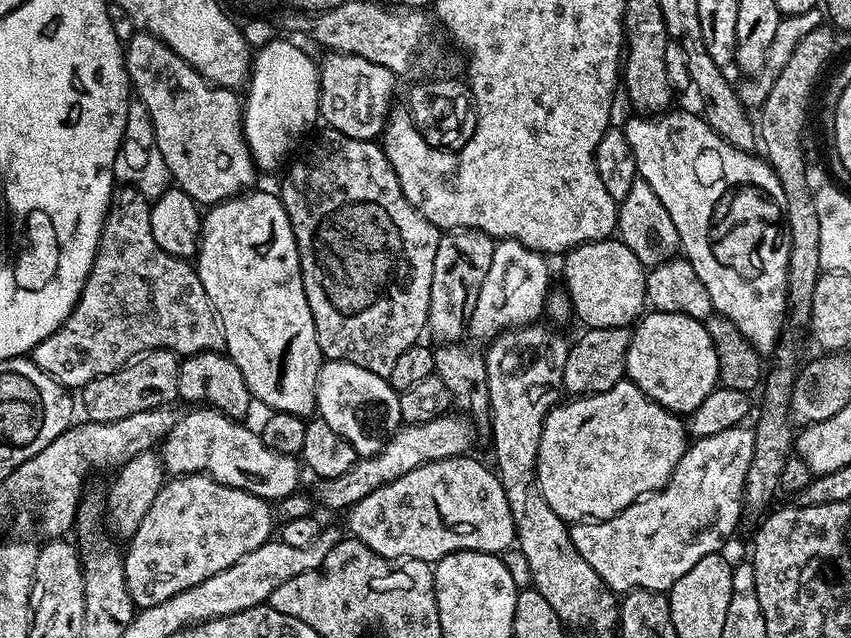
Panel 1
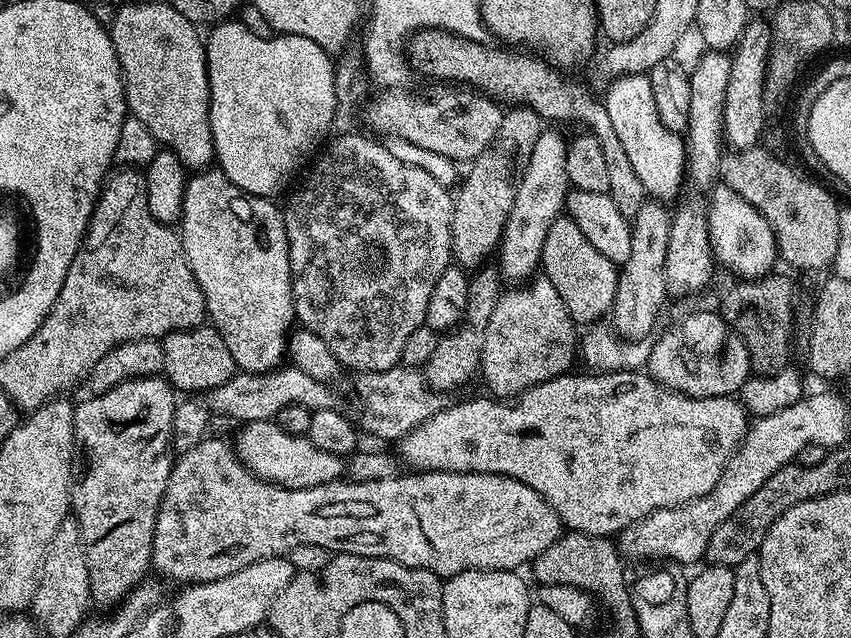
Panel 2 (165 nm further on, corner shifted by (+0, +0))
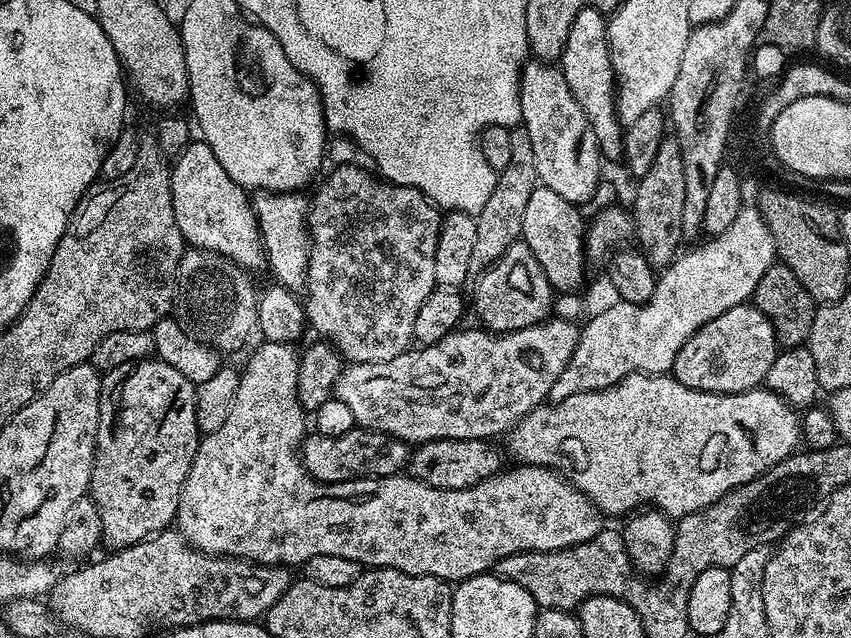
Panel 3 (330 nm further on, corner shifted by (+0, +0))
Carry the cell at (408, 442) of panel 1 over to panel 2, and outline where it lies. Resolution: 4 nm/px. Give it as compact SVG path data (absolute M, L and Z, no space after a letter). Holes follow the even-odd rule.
M643 371L634 372L601 372L599 374L584 374L588 376L555 376L552 380L542 382L530 390L526 390L511 402L500 398L480 396L477 400L460 400L457 404L449 403L435 412L426 422L422 422L414 430L410 430L399 440L398 456L409 469L422 472L496 472L500 476L509 476L534 490L553 510L559 514L561 525L565 529L590 534L591 536L615 537L625 528L646 518L651 512L663 508L676 508L679 504L689 504L691 500L702 498L714 490L719 482L722 470L727 466L728 459L733 456L744 441L750 427L750 417L744 410L739 399L731 396L715 396L714 398L694 398L684 396L669 388L657 384L651 376ZM484 432L488 432L488 464L484 464Z

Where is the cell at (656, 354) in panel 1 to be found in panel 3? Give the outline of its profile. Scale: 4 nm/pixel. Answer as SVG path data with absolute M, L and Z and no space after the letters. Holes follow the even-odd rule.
M745 302L726 310L726 314L718 314L706 326L702 326L678 350L678 358L674 358L671 375L675 376L682 386L690 386L690 390L703 392L748 392L752 388L759 388L764 384L766 374L774 362L778 351L774 326L758 310L755 303Z

